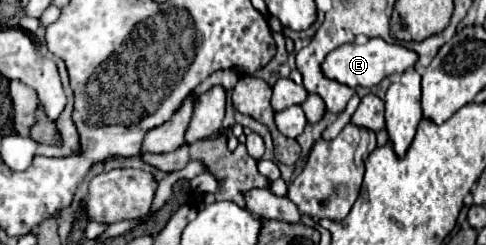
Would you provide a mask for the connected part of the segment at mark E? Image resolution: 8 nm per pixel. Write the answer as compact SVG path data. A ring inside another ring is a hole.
M369 38L365 42L351 42L343 44L337 50L333 50L325 62L323 62L323 72L327 78L337 80L341 84L347 84L351 88L355 86L377 86L383 78L391 74L401 74L409 68L413 68L419 60L419 54L415 50L409 50L401 44L387 44L383 38Z

